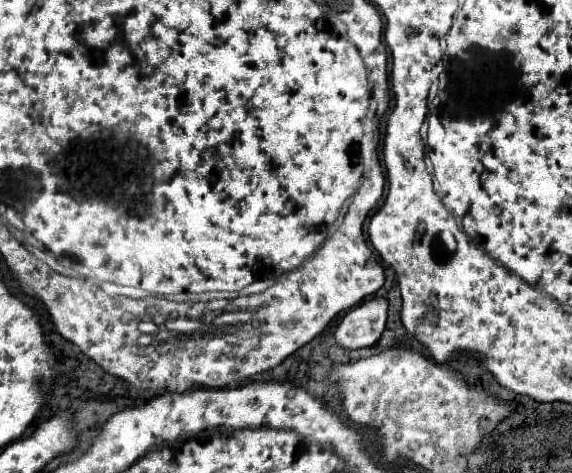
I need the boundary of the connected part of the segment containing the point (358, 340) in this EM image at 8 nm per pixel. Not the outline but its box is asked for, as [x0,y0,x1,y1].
[334,295,388,349]

